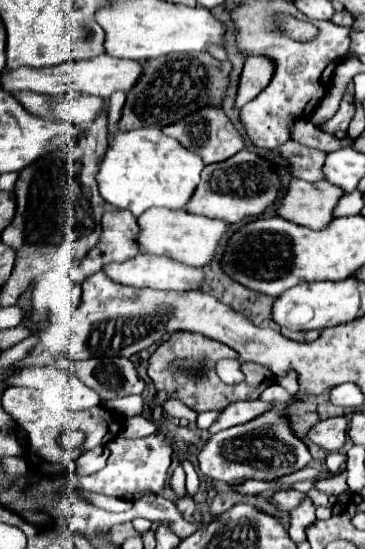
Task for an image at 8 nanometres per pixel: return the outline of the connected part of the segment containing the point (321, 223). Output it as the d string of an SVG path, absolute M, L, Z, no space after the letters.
M292 180L288 192L278 202L278 214L290 222L322 230L334 220L334 208L344 194L340 186L326 180Z

